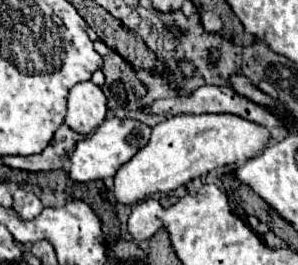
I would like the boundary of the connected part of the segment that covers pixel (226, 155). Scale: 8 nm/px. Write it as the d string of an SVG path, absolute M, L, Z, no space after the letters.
M202 113L176 115L152 129L152 137L128 163L124 163L116 177L112 195L120 203L136 203L154 193L168 193L210 171L222 171L228 165L242 165L244 161L262 153L272 135L266 127L230 113Z

